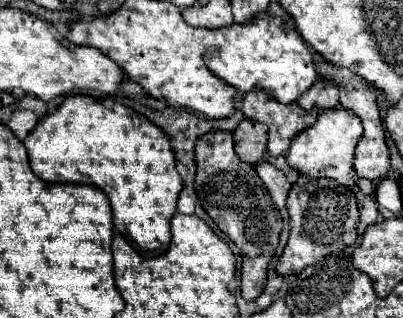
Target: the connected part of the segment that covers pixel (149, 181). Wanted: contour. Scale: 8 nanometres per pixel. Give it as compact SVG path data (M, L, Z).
M70 95L54 113L40 119L40 123L24 139L24 147L36 177L46 183L88 183L102 189L110 199L116 231L150 255L164 255L168 251L170 219L176 213L182 179L176 171L176 159L168 137L164 137L160 127L156 127L152 121L134 113L134 109L124 107L112 97L94 101L90 95Z

